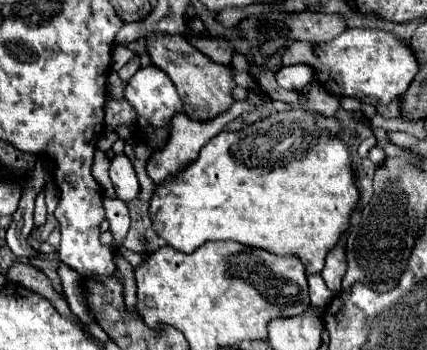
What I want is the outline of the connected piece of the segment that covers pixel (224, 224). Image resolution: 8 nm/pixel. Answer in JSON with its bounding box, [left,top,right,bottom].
[150,67,358,275]

